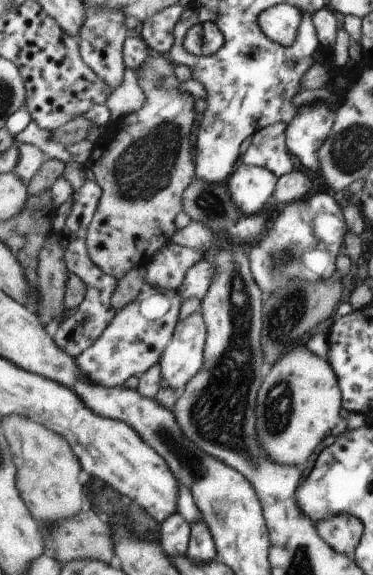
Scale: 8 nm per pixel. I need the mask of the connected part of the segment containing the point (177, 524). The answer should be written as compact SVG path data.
M179 512L162 522L160 526L160 542L166 554L171 558L186 556L190 533L189 527L187 520Z

